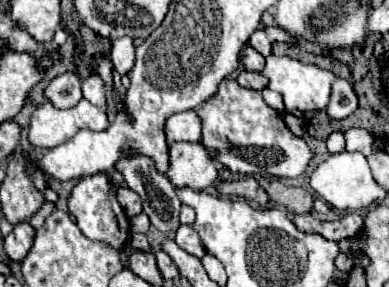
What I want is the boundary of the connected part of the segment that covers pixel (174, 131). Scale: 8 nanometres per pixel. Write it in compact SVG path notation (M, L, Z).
M182 111L172 115L166 121L166 137L168 143L174 141L200 141L202 137L202 121L196 111Z

